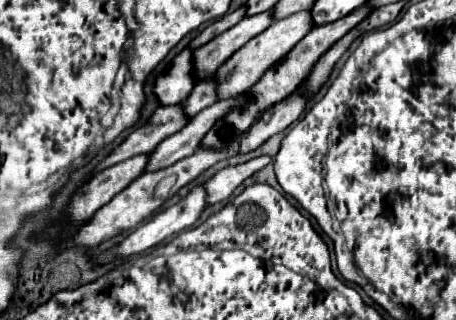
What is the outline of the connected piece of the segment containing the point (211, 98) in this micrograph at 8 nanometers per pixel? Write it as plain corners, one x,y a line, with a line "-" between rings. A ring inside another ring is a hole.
203,80
199,82
191,94
187,96
183,108
185,108
185,114
191,118
195,114
199,114
203,108
207,108
209,104
215,102
215,80

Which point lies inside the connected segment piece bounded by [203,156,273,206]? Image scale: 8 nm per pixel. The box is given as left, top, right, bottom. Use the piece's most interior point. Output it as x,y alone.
221,186

